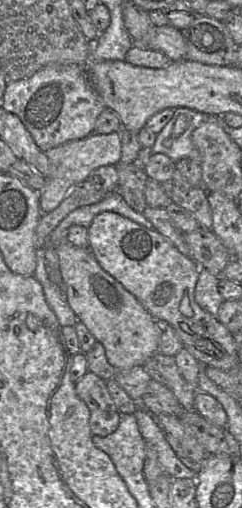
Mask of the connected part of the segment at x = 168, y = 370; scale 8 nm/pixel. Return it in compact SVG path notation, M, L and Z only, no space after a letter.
M160 351L152 355L143 365L150 377L170 389L185 410L194 411L194 390L183 378L175 356L166 356Z

